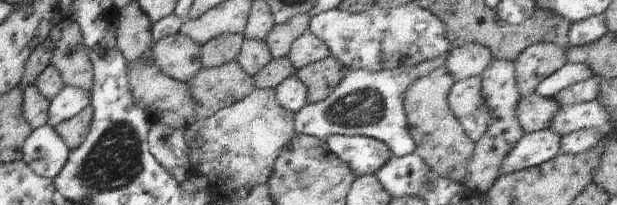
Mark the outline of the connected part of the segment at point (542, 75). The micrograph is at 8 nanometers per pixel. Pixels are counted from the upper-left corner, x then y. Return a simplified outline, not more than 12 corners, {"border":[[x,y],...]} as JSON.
{"border":[[540,42],[514,62],[518,91],[530,97],[564,67],[566,49]]}

